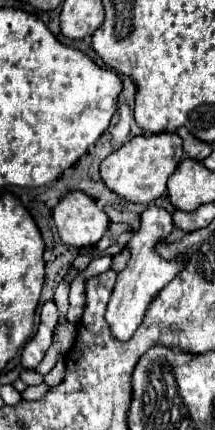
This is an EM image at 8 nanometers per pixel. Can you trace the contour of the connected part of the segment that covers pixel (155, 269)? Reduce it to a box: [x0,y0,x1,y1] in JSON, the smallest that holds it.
[105,206,185,342]

